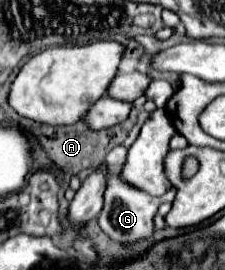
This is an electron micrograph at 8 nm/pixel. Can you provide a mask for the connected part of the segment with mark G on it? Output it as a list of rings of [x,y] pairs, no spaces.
[[[109,169],[103,199],[105,199],[105,203],[103,203],[101,215],[97,217],[97,223],[111,239],[121,241],[121,243],[135,243],[153,233],[153,215],[157,213],[157,207],[161,205],[159,197],[151,197],[149,193],[129,185],[127,181],[121,179],[119,173],[113,173]]]

